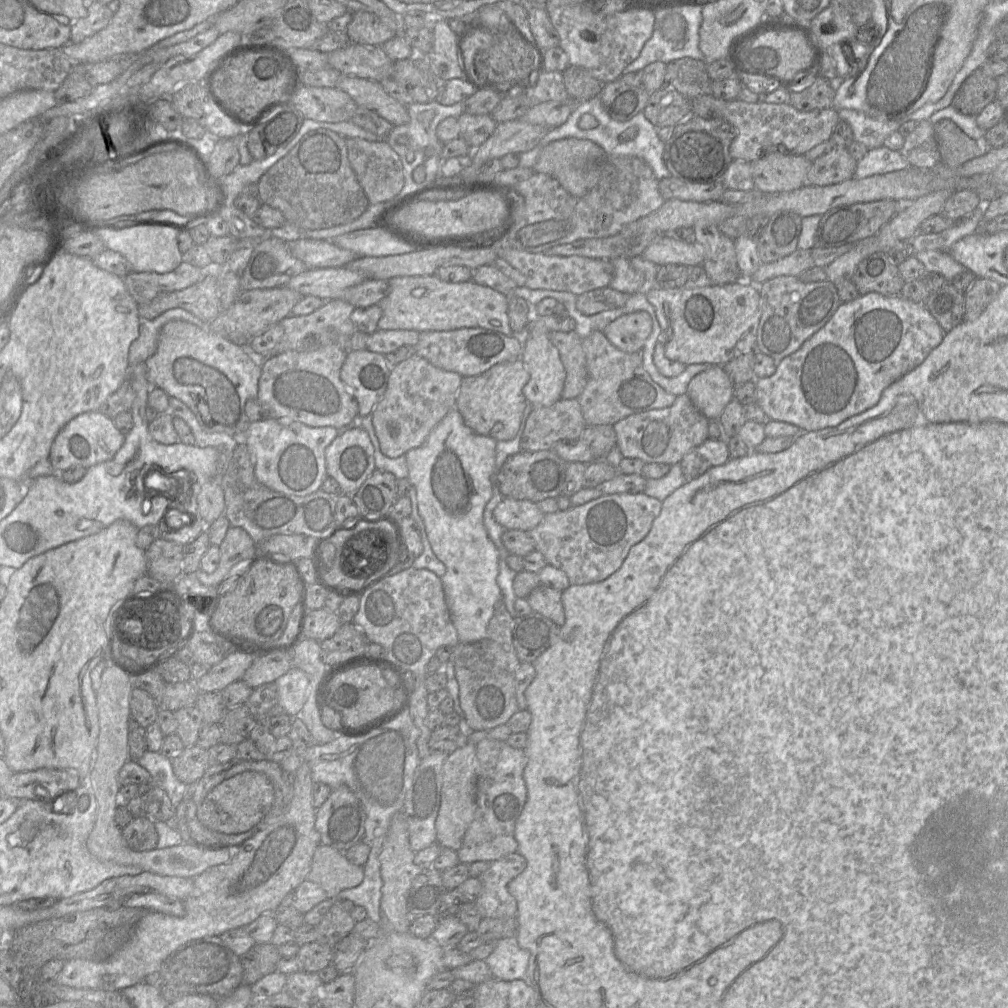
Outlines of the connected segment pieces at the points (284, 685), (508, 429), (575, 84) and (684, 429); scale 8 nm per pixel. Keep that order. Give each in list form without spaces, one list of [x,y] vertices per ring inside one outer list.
[[[292,666],[275,683],[278,688],[278,704],[289,716],[298,716],[308,695],[308,675],[298,667]]]
[[[521,358],[500,362],[482,374],[463,377],[456,397],[455,408],[465,424],[475,433],[497,441],[510,441],[518,433],[527,405],[523,388],[530,375]]]
[[[569,65],[562,72],[563,82],[573,101],[585,101],[599,96],[604,83],[594,78],[586,69]]]
[[[687,394],[680,395],[670,406],[630,415],[613,424],[617,446],[624,458],[639,458],[646,463],[666,463],[670,466],[680,463],[683,457],[709,438],[709,419],[692,403]]]

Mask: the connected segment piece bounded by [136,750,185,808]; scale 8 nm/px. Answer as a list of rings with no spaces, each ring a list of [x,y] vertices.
[[[147,750],[136,762],[150,773],[151,781],[167,793],[176,808],[185,795],[185,786],[175,776],[171,759]]]

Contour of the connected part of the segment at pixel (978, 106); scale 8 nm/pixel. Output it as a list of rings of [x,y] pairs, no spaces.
[[[974,71],[954,95],[952,106],[961,114],[976,117],[997,96],[997,78]]]

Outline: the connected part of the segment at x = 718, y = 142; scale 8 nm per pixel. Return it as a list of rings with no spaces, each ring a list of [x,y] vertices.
[[[690,115],[673,128],[672,136],[665,142],[663,160],[671,177],[698,184],[722,181],[732,161],[729,148],[734,138],[735,128],[726,120]]]

